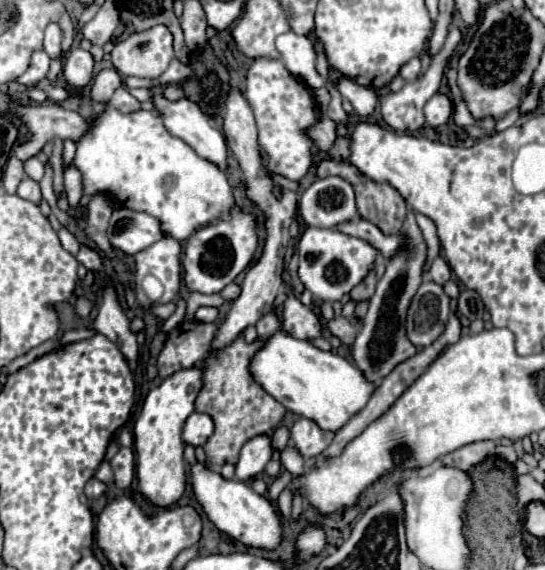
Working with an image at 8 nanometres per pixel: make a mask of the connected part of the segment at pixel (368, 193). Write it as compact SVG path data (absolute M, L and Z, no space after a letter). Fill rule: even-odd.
M322 160L318 164L318 176L340 176L346 182L350 182L356 190L356 204L358 204L358 212L362 214L362 218L374 222L384 234L398 234L402 230L404 218L406 218L406 202L400 196L400 192L394 186L388 186L388 182L372 182L372 178L360 174L360 170L356 170L356 166L352 166L350 162L332 162L332 160Z

